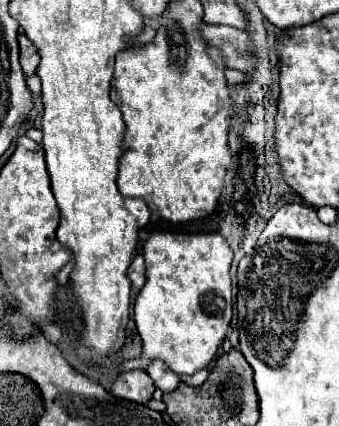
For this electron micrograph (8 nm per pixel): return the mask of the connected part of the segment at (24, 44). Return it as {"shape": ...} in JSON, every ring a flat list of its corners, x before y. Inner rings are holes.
{"shape":[[24,33,18,35,18,43,20,43,20,65,22,65,22,71,24,71,26,77,30,77,30,75,36,73,40,57,38,57,32,41]]}

